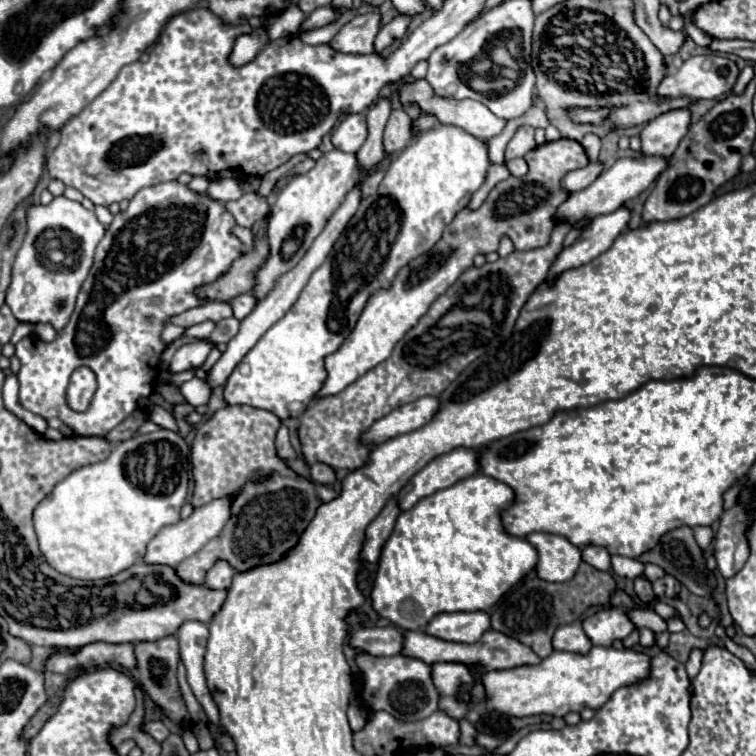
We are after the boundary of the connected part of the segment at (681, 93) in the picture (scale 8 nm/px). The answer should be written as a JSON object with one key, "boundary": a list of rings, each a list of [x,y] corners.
{"boundary":[[[706,53],[706,55],[696,55],[684,61],[684,65],[672,73],[666,73],[660,85],[656,87],[658,97],[674,99],[674,97],[692,97],[692,99],[718,99],[724,93],[728,93],[738,79],[738,67],[720,55]]]}

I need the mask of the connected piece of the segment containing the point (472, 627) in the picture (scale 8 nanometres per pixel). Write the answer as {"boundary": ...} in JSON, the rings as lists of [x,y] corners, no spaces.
{"boundary":[[[484,611],[440,613],[428,623],[426,633],[446,639],[446,641],[476,643],[488,629],[490,629],[488,613],[484,613]]]}

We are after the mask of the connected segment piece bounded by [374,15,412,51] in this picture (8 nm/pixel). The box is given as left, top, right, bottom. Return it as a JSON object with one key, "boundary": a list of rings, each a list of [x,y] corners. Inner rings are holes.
{"boundary":[[[396,15],[390,23],[386,23],[380,33],[376,35],[376,41],[374,41],[374,47],[376,51],[382,51],[384,47],[392,45],[394,39],[404,39],[406,33],[408,33],[408,25],[410,25],[412,17],[404,17],[404,15]]]}

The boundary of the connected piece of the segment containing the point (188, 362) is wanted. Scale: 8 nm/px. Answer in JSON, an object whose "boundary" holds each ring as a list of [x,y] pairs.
{"boundary":[[[204,339],[196,341],[196,343],[182,345],[170,361],[170,371],[180,373],[180,371],[186,371],[186,369],[192,369],[192,367],[200,367],[206,361],[212,347],[214,345],[210,341],[204,341]]]}

